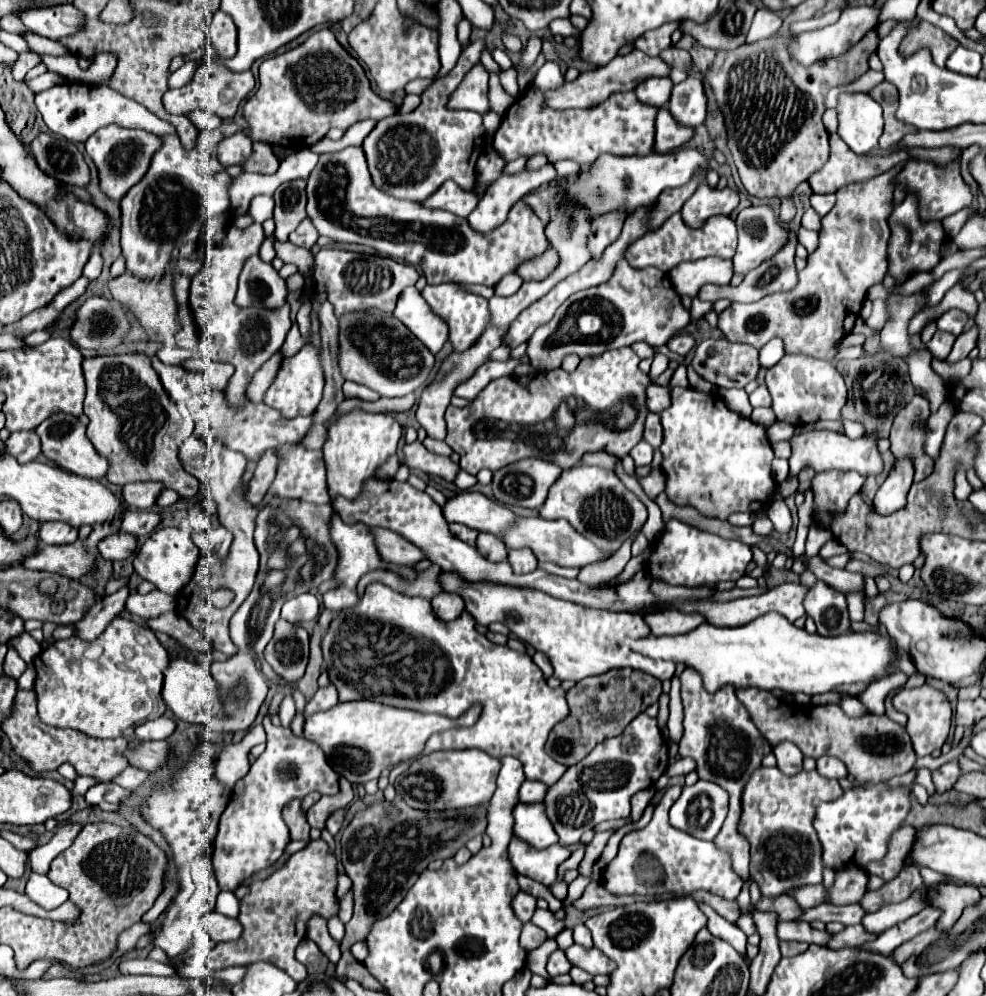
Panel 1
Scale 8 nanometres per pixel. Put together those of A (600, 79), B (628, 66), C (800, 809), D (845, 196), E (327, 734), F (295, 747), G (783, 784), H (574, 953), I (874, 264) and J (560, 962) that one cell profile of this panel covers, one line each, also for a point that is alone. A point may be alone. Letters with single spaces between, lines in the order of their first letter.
A B
C G
D I
E
F
H
J

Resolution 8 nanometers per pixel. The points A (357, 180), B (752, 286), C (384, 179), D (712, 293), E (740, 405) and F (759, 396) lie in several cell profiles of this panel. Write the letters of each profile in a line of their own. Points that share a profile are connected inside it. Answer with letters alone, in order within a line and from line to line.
A
B D
C
E
F

